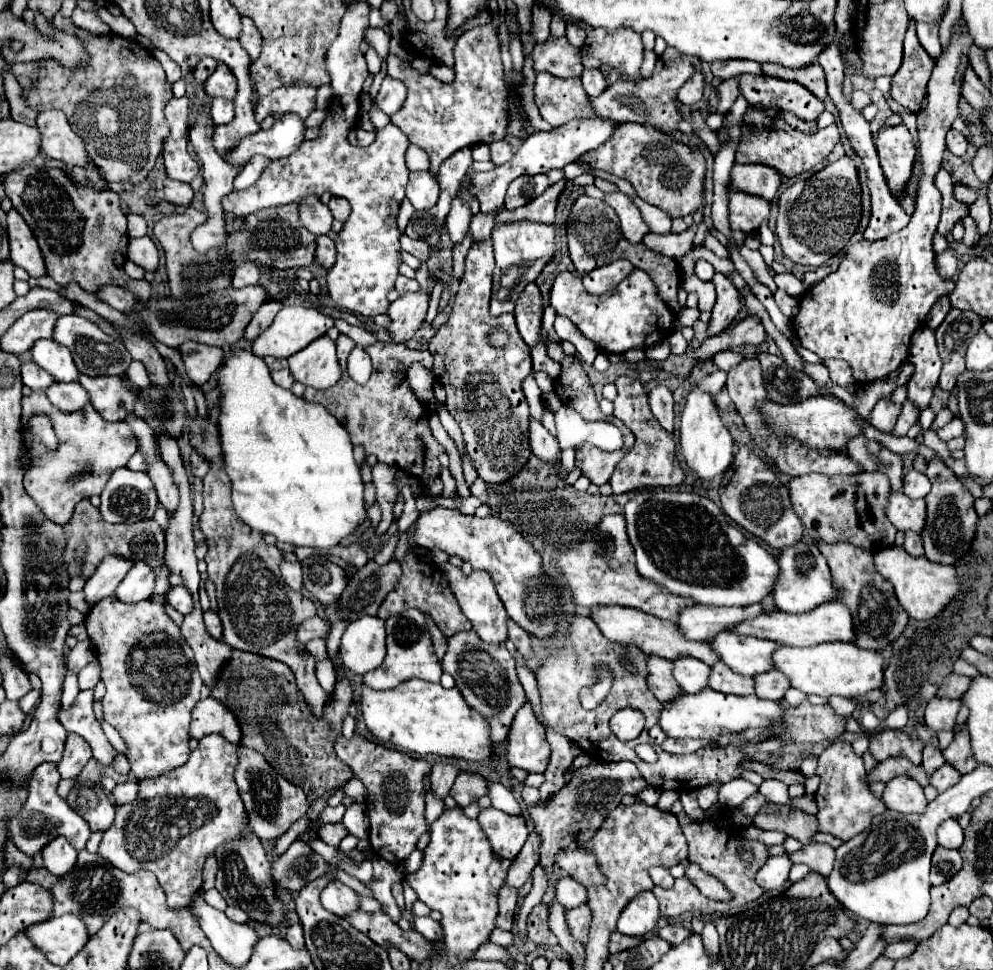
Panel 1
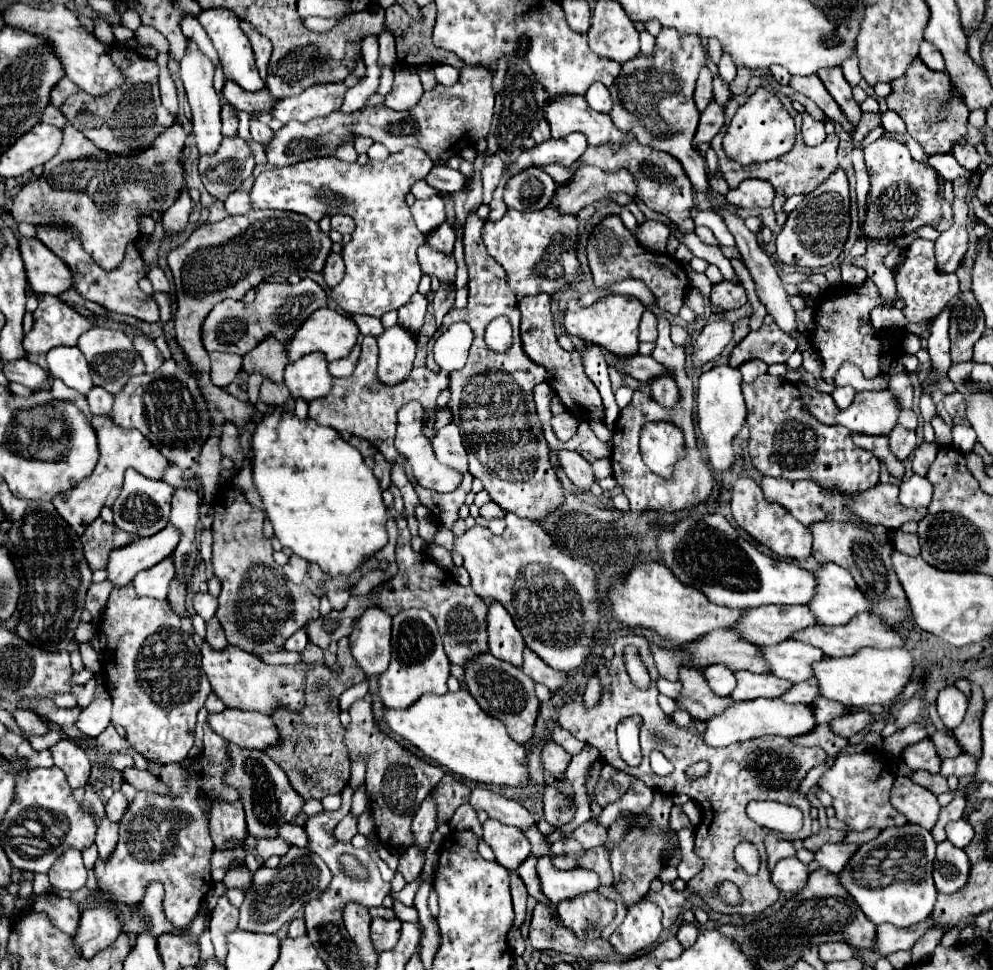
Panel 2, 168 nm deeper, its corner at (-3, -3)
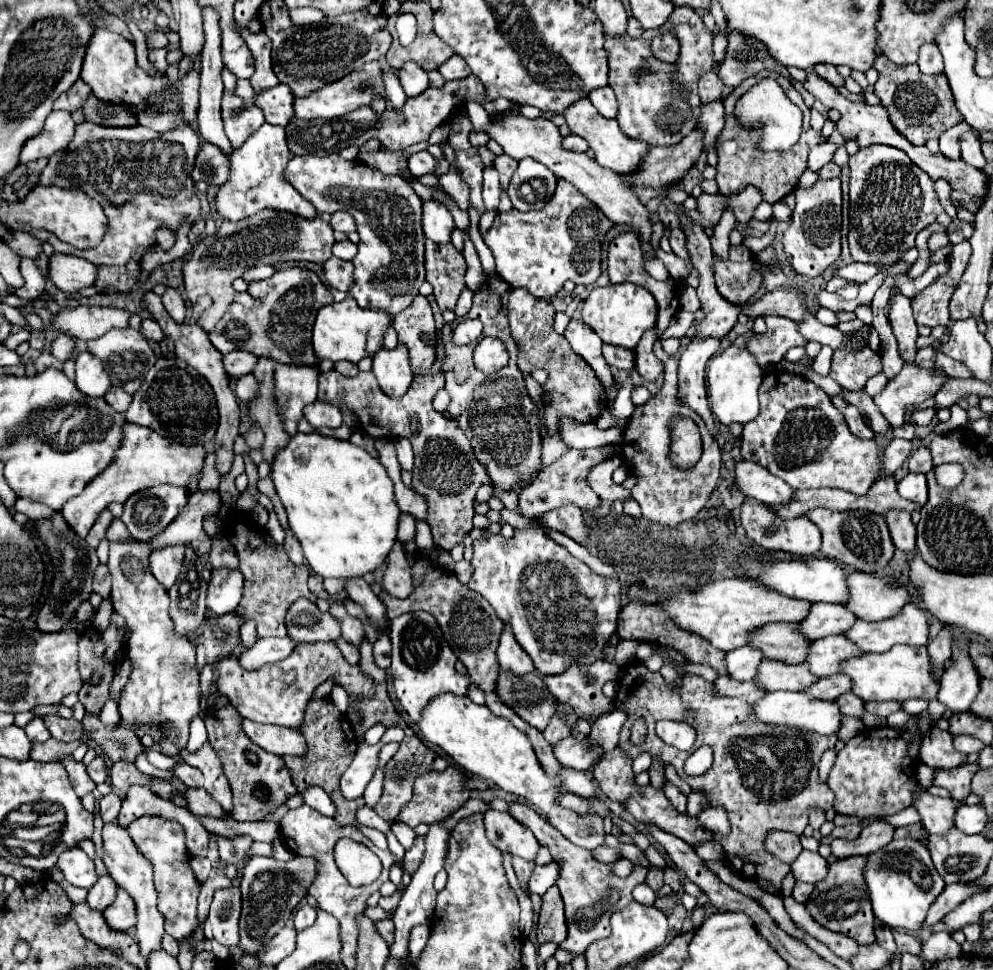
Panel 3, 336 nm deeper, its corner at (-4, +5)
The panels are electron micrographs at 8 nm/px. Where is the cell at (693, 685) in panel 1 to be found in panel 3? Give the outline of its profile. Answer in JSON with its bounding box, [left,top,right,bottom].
[726,646,762,682]

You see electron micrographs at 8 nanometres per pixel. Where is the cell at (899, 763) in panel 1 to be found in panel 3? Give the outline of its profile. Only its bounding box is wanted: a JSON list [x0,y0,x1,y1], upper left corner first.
[934,764,976,802]

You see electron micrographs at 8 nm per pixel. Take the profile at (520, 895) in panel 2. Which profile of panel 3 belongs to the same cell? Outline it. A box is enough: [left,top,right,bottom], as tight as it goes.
[512,858,534,892]

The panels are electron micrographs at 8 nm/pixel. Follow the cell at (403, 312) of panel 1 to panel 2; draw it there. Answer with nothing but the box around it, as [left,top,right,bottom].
[377,324,417,386]

